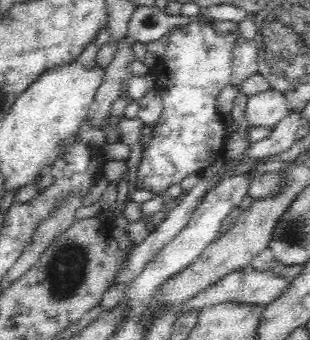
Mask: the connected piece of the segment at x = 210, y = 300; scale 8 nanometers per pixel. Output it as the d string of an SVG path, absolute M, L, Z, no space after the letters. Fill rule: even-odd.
M250 263L247 266L243 266L243 268L239 268L239 270L235 270L235 272L231 272L231 274L227 274L217 284L211 286L211 288L200 292L196 298L189 300L185 305L181 306L181 310L177 311L177 314L186 313L191 309L201 310L206 306L225 304L225 302L259 304L266 307L284 293L284 290L290 285L291 281L275 275L273 271L257 271Z

